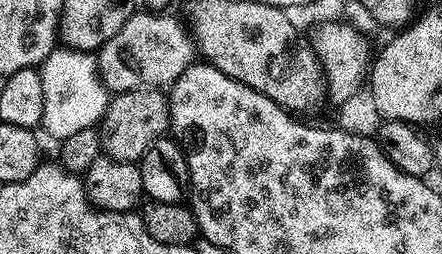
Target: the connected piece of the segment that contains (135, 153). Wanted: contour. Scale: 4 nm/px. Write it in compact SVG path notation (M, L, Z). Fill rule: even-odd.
M156 87L119 91L110 98L99 124L101 147L106 156L117 161L140 164L147 149L170 130L169 96Z

